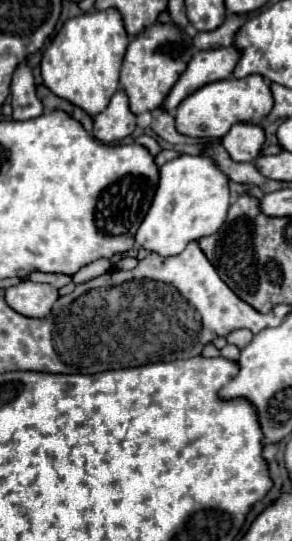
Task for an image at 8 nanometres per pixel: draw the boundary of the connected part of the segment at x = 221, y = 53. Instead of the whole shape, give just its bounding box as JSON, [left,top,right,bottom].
[163,45,241,111]

